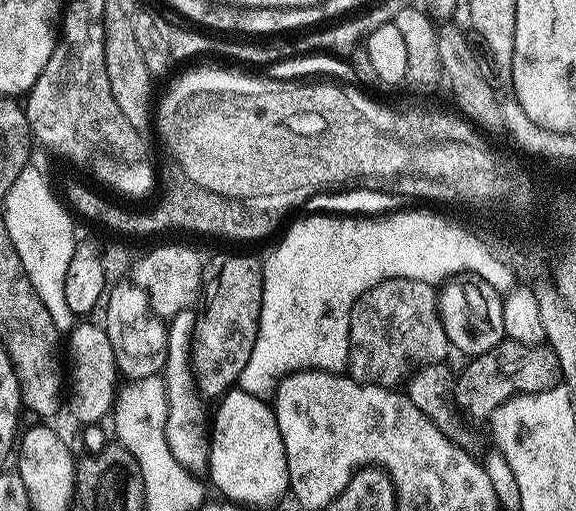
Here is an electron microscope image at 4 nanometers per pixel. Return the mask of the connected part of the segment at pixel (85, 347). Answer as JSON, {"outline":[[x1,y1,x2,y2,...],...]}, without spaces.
{"outline":[[82,323,75,324,67,336,68,340,68,353,70,355,70,369,68,365,68,373,72,375,72,383,68,385,68,406,73,417,80,425,86,425,86,423,96,423,106,418,111,414,113,410,114,402,117,398,116,377,118,378,119,370,116,366,116,359,114,355,114,349,110,344,110,339,101,324,94,323]]}

